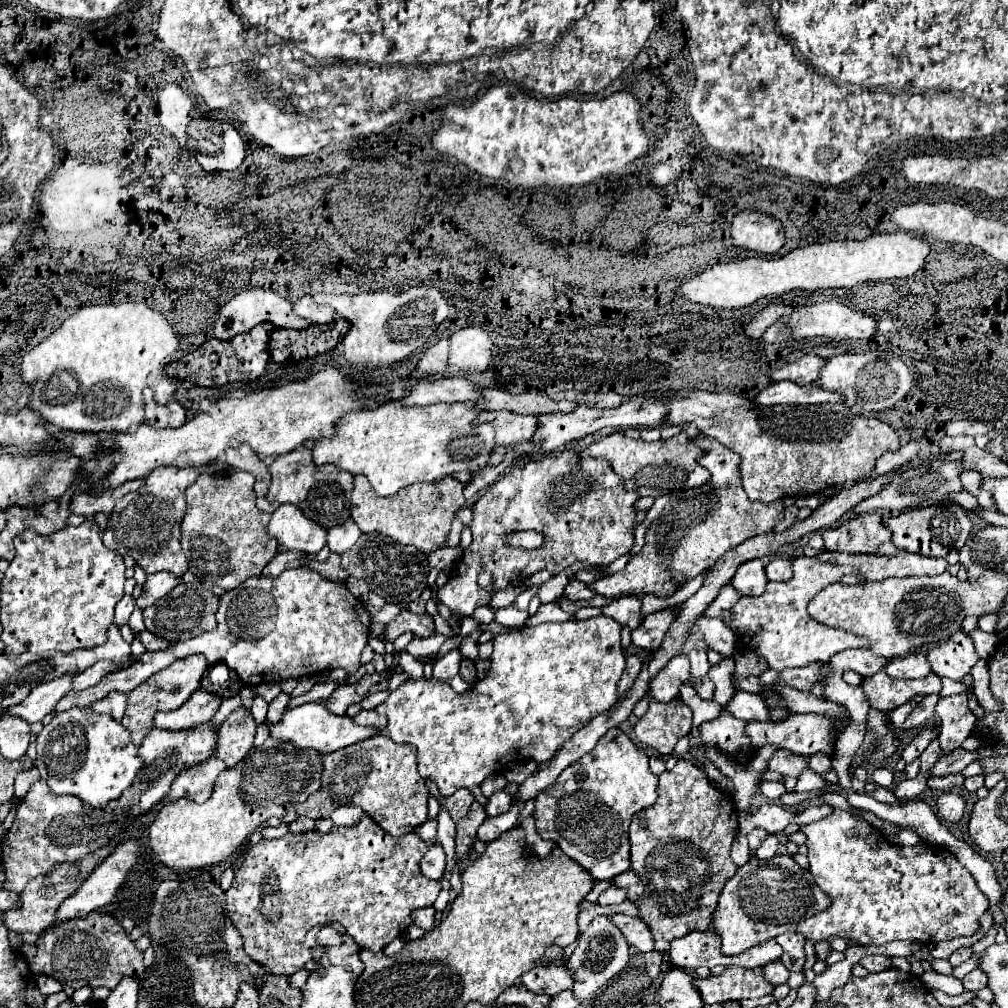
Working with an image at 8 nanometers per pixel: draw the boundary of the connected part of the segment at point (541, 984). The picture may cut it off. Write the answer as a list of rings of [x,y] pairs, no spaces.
[[[551,945],[545,953],[547,965],[535,963],[529,973],[521,977],[523,985],[539,995],[559,995],[565,989],[571,989],[575,983],[575,973],[563,963],[563,947]]]

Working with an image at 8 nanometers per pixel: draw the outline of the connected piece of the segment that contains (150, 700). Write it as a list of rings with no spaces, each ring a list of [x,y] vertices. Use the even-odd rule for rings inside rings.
[[[189,655],[185,659],[173,661],[167,669],[163,669],[161,673],[155,673],[153,677],[143,681],[143,685],[139,685],[139,689],[133,689],[129,693],[125,717],[121,723],[125,729],[129,729],[137,747],[141,745],[145,735],[151,731],[151,715],[155,715],[157,711],[171,711],[171,709],[177,709],[179,705],[183,705],[183,701],[187,701],[187,697],[199,689],[199,681],[201,681],[201,675],[205,673],[205,669],[207,669],[205,657]]]

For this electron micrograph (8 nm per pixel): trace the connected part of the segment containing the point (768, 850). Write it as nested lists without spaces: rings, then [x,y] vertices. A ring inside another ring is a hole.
[[[769,835],[769,837],[759,845],[759,849],[755,851],[755,855],[757,855],[759,859],[769,859],[769,857],[773,857],[773,855],[777,853],[777,847],[779,847],[779,839],[777,839],[775,835]]]

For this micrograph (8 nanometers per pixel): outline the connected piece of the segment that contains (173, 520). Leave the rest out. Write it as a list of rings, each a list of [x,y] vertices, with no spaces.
[[[209,467],[201,469],[155,469],[145,477],[145,485],[135,493],[125,495],[117,501],[109,523],[105,527],[105,543],[117,549],[121,555],[131,555],[135,563],[147,573],[169,571],[177,577],[185,575],[187,559],[181,551],[181,519],[185,513],[185,489],[195,483],[201,473],[207,473]]]

